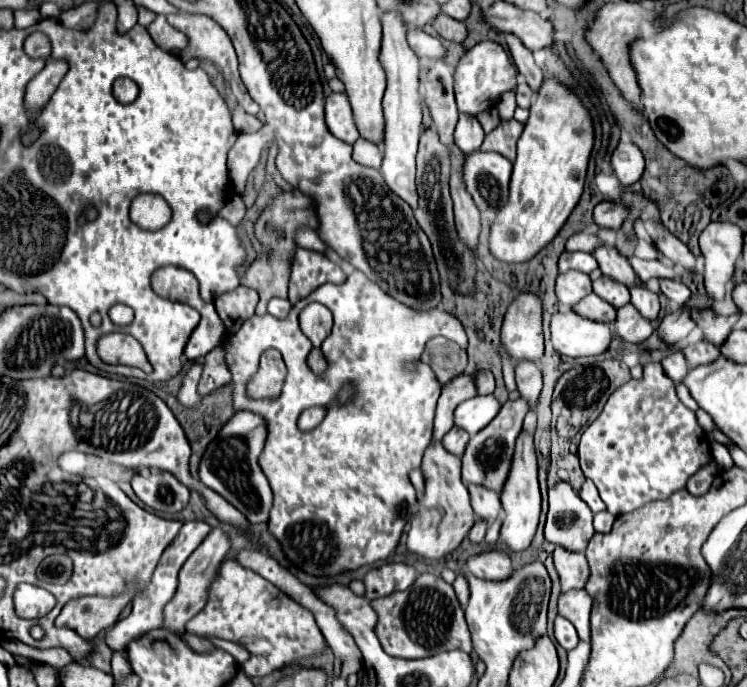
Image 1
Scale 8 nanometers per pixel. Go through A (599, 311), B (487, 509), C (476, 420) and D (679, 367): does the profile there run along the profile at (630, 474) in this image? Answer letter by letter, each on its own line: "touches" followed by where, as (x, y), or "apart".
A: apart
B: apart
C: apart
D: touches (666, 374)

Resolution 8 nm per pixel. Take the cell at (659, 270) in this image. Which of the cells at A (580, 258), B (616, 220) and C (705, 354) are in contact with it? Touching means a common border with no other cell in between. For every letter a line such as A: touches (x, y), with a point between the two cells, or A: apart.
A: apart
B: apart
C: apart

